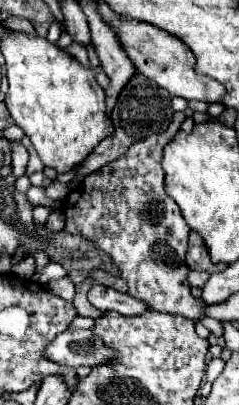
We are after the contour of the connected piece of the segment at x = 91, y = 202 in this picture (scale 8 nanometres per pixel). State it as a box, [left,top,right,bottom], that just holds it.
[65,112,203,320]

